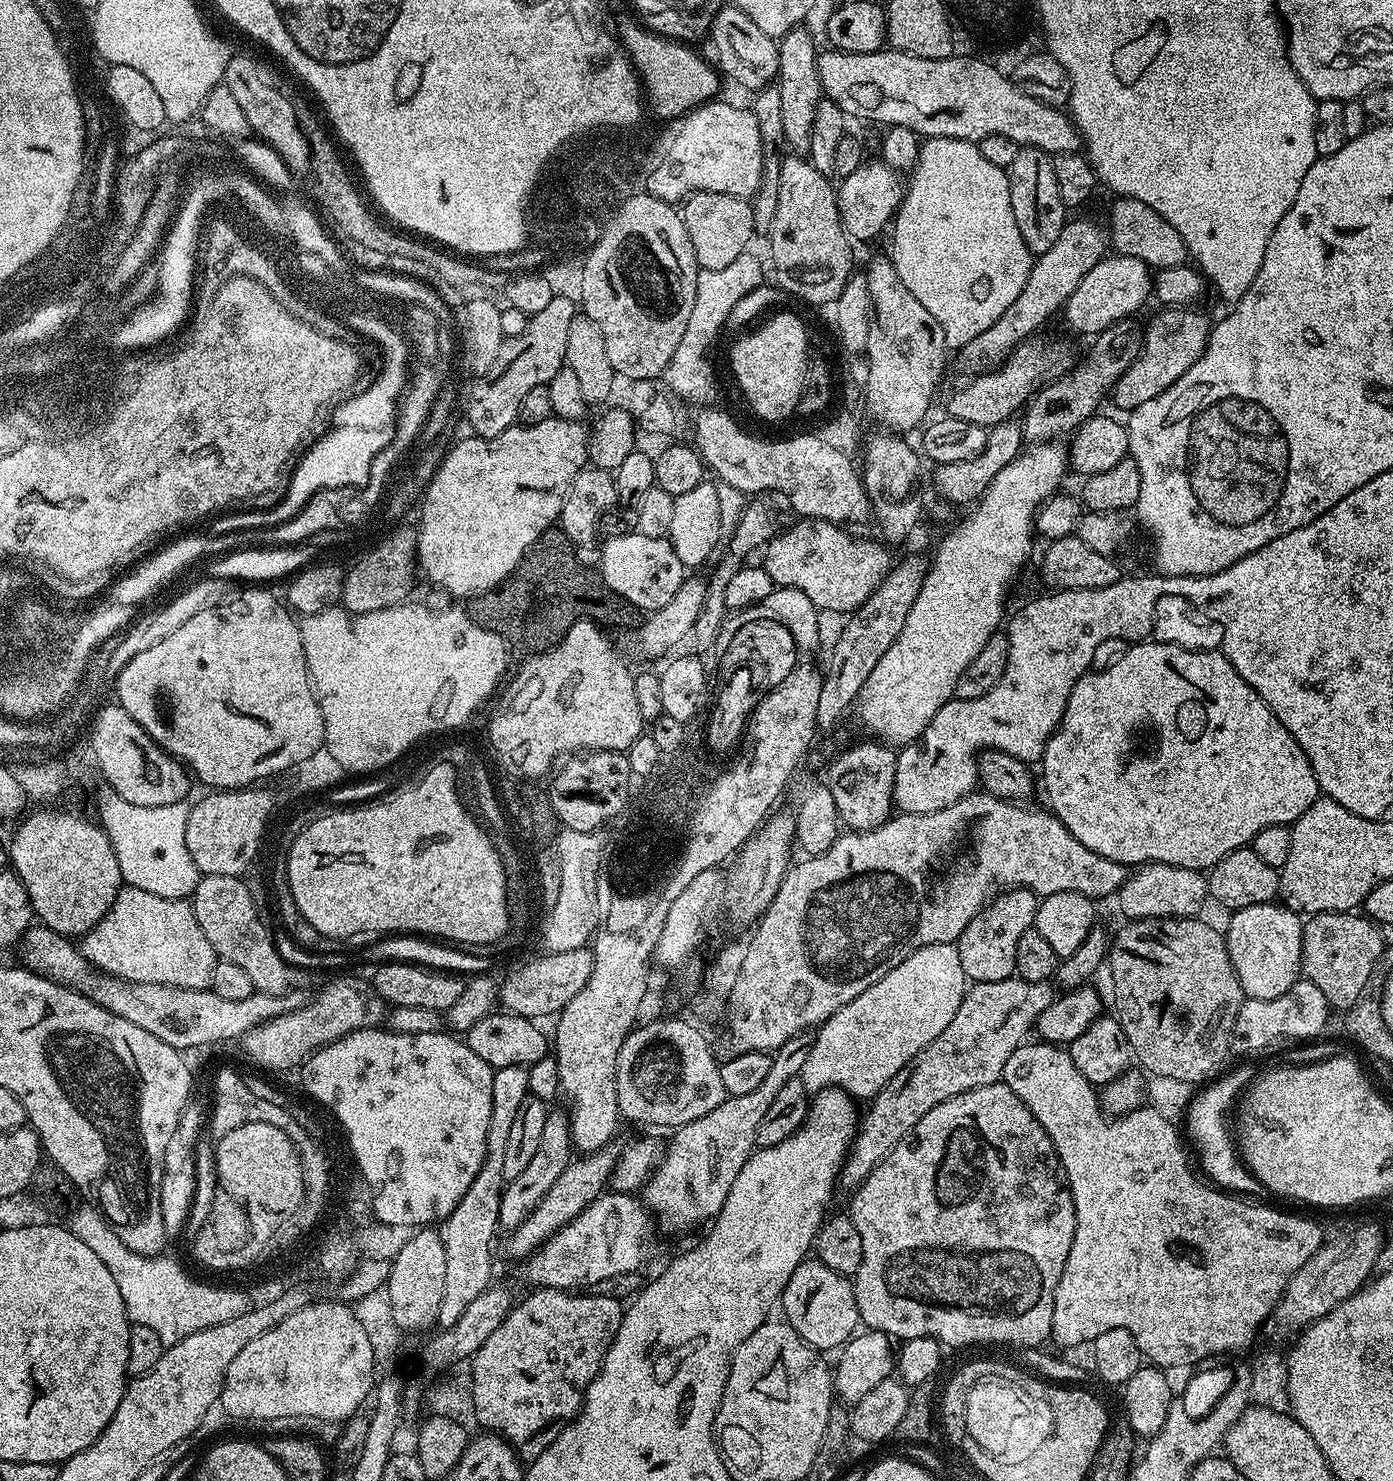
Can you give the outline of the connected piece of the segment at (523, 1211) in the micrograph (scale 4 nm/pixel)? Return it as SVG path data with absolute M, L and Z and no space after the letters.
M549 1111L546 1126L542 1129L542 1138L538 1142L538 1150L534 1159L518 1174L518 1178L507 1181L504 1193L500 1199L499 1227L504 1230L516 1229L530 1215L542 1198L550 1191L550 1186L557 1182L558 1176L566 1170L569 1161L573 1159L572 1131L568 1125L567 1111Z

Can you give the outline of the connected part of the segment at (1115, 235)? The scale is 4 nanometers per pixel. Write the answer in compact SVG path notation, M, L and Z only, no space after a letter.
M1126 196L1113 201L1106 227L1110 248L1115 255L1138 258L1153 270L1178 267L1189 259L1188 247L1182 242L1182 234L1178 234L1178 230L1174 230L1174 226L1166 222L1164 213L1150 210L1150 206L1146 202L1138 202L1138 198Z

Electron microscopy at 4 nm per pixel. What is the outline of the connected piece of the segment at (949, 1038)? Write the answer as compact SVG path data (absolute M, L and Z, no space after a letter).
M1019 978L999 980L998 982L986 982L985 984L973 983L967 989L958 1006L957 1013L951 1019L946 1030L934 1038L917 1056L902 1070L894 1074L886 1082L879 1093L873 1096L868 1105L868 1113L863 1113L859 1123L856 1139L848 1149L848 1157L844 1160L844 1167L840 1170L838 1181L841 1189L855 1190L872 1171L902 1142L909 1132L938 1106L938 1102L946 1102L946 1098L954 1098L958 1094L966 1094L966 1090L974 1090L978 1086L990 1086L997 1083L1005 1075L1004 1067L1010 1062L1010 1054L1025 1043L1027 1032L1033 1031L1036 1019L1050 1006L1054 999L1053 985L1048 982L1026 982Z

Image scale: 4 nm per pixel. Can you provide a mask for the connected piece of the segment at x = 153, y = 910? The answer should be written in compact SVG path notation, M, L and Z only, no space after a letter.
M127 886L121 887L110 910L83 937L82 951L95 968L109 976L179 988L207 989L218 959L188 900L158 898L158 894Z

